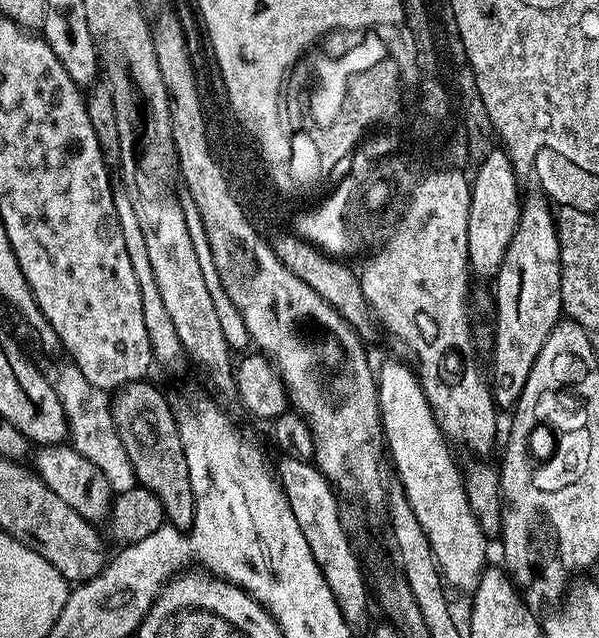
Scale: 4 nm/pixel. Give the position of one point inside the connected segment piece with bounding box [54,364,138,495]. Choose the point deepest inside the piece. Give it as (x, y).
(93, 432)

